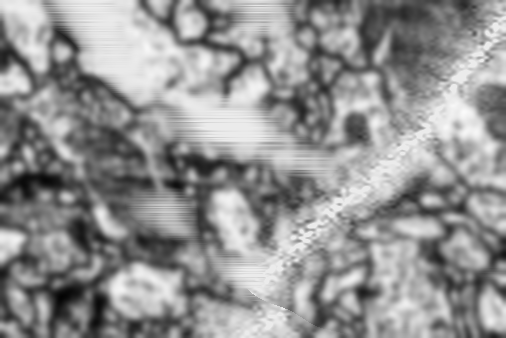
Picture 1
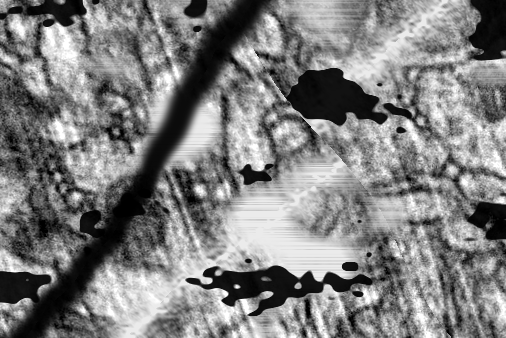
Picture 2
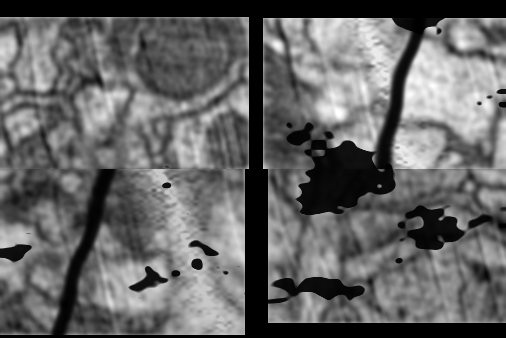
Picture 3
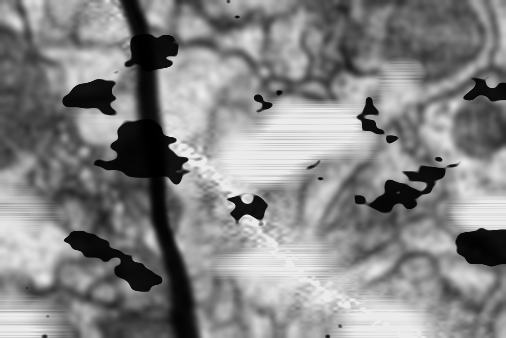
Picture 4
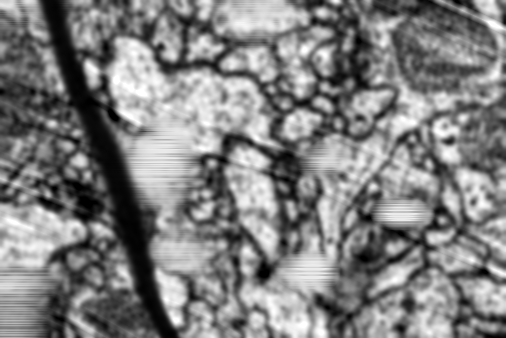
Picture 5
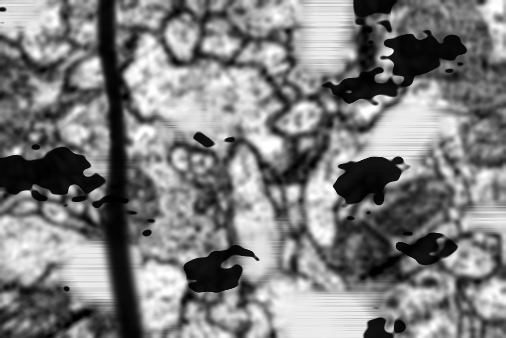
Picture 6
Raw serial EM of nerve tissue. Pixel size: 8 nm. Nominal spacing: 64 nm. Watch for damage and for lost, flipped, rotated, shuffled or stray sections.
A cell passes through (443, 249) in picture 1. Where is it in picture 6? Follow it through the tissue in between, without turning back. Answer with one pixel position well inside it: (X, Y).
(498, 301)

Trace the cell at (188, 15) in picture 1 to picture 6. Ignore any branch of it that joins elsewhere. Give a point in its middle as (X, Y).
(220, 41)

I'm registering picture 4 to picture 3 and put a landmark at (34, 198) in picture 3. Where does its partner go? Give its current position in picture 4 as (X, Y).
(59, 195)

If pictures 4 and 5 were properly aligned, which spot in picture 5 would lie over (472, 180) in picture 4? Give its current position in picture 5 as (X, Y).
(478, 194)

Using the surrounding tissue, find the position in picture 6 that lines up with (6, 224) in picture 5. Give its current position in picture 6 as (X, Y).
(6, 235)

